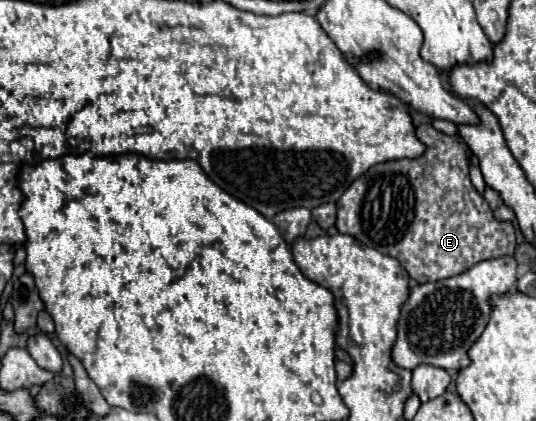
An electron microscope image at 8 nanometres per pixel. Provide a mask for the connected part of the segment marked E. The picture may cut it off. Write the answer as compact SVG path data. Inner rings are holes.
M430 124L418 126L416 136L426 146L422 156L376 164L348 186L338 200L338 232L350 234L362 244L400 260L408 274L420 284L462 274L488 258L512 256L516 248L514 224L496 220L488 202L472 186L468 176L468 158L472 152L466 142L460 136L442 134Z

